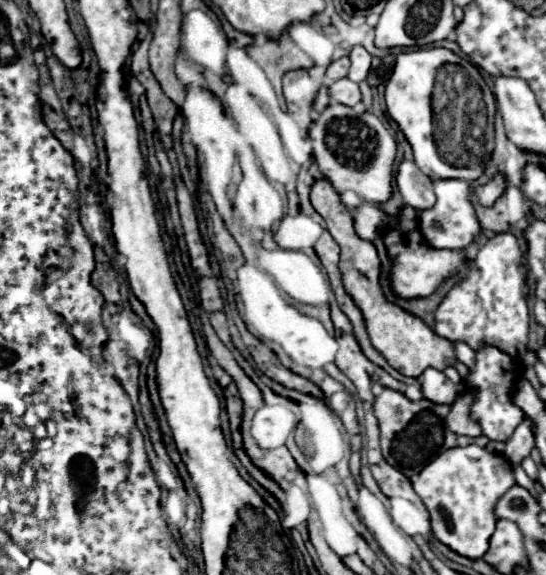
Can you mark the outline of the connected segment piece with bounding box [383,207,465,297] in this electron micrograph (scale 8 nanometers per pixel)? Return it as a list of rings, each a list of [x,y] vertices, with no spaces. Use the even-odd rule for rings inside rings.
[[[405,207],[403,213],[399,215],[399,227],[389,231],[383,237],[389,255],[393,255],[395,265],[391,271],[391,283],[393,291],[401,297],[419,297],[419,295],[431,295],[443,279],[459,271],[461,261],[463,261],[463,251],[461,249],[433,249],[425,243],[421,231],[419,231],[419,217],[417,211],[411,207]]]

